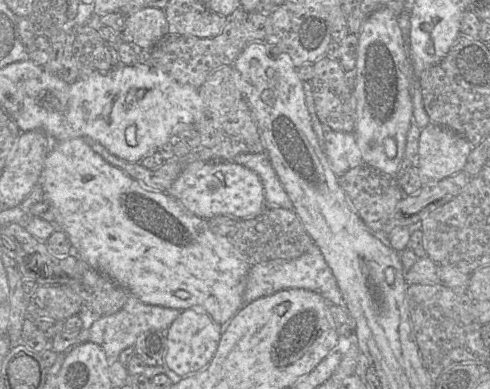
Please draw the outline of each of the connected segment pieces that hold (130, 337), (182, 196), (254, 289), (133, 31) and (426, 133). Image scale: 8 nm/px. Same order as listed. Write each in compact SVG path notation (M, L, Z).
M129 294L125 305L118 312L108 316L97 316L89 328L81 329L79 343L94 342L100 345L108 359L114 361L124 349L133 347L143 332L150 329L166 331L180 312L173 308L143 303L136 296Z
M234 161L193 162L185 167L167 193L188 211L207 220L218 215L253 218L266 208L259 176Z
M312 243L309 249L298 258L275 259L251 266L247 276L243 302L244 304L250 303L258 298L291 288L315 291L322 295L328 303L344 306L336 279L315 243Z
M144 7L126 17L132 43L140 51L149 51L168 34L168 23L163 9Z
M429 124L421 128L417 168L423 184L463 171L472 149L466 138L446 127Z

